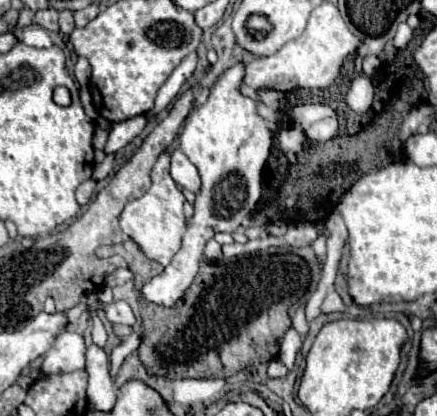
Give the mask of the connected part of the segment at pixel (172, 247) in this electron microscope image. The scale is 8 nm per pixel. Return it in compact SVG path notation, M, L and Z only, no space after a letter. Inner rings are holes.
M164 152L158 158L150 176L152 176L152 186L148 188L148 192L126 204L120 216L120 228L140 246L140 250L148 258L160 262L162 266L168 266L170 258L178 252L178 246L182 242L182 230L186 228L186 218L182 210L184 196L176 188L174 180L170 178L170 154L168 152Z

